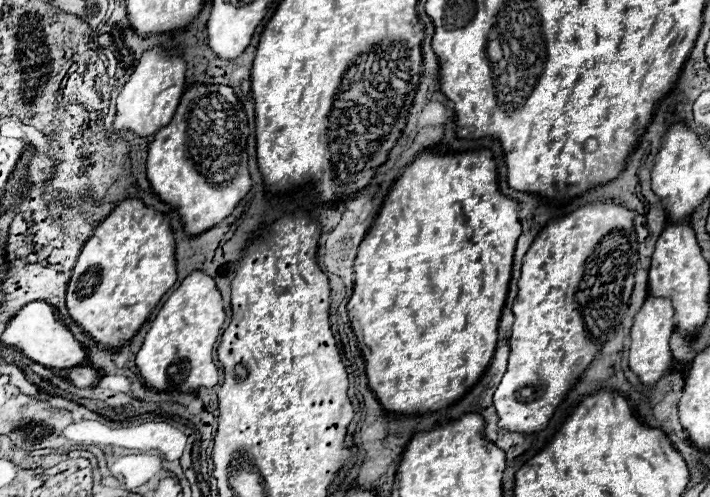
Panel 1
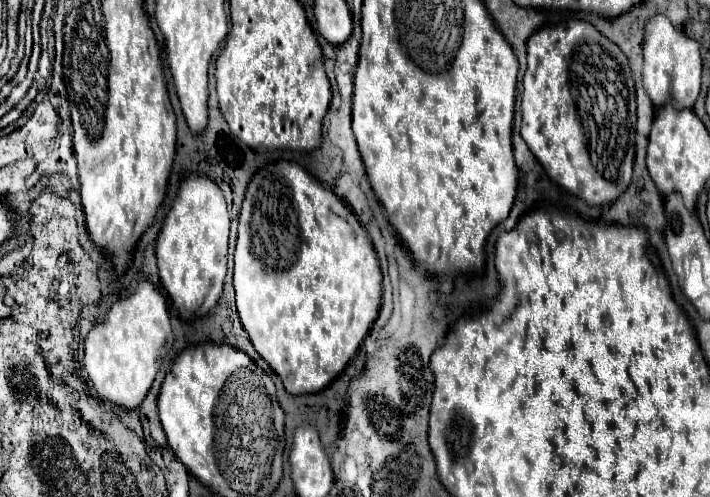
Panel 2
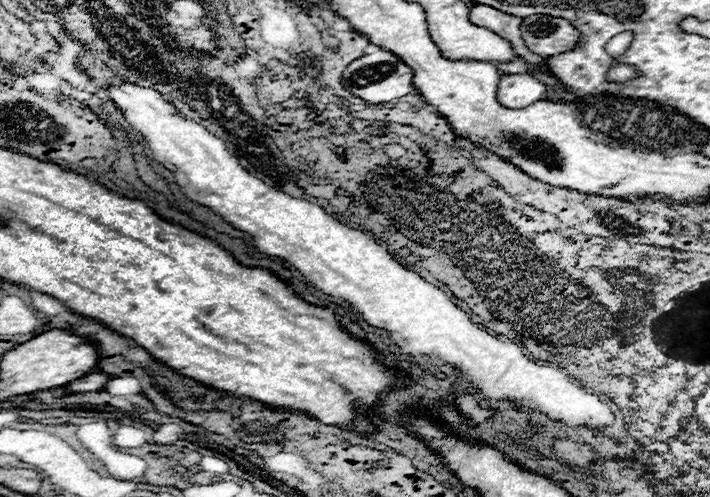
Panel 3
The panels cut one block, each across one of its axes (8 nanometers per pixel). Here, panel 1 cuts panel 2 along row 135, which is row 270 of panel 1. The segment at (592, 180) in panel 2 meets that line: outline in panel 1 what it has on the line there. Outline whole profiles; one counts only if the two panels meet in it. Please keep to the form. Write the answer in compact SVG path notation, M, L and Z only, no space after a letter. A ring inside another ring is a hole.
M594 202L580 206L564 218L550 220L532 242L522 260L518 296L512 304L516 322L510 336L512 350L508 370L494 392L500 428L526 434L544 430L556 406L564 400L568 390L578 382L580 374L588 368L602 344L608 340L608 332L614 332L614 328L620 324L634 288L634 272L638 262L634 218L636 212L622 204Z

